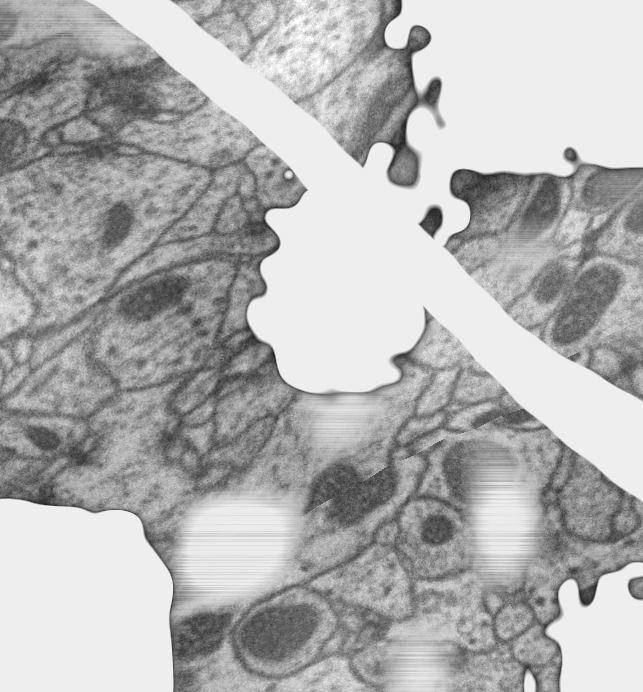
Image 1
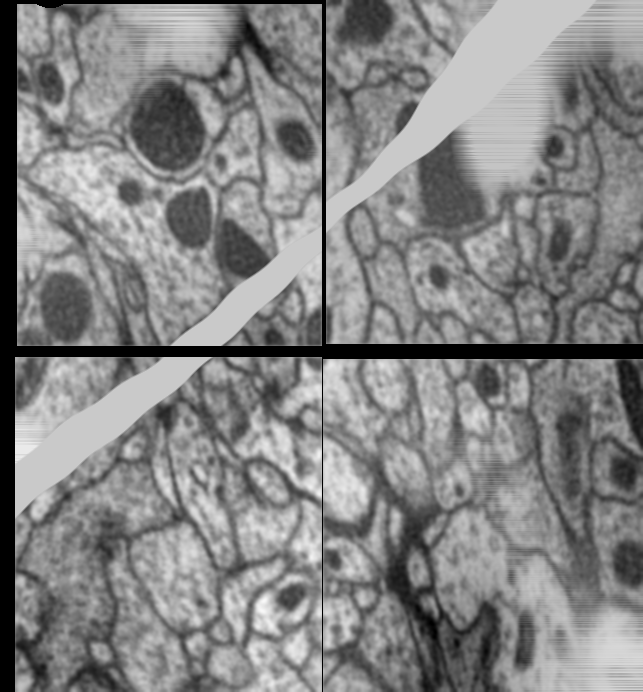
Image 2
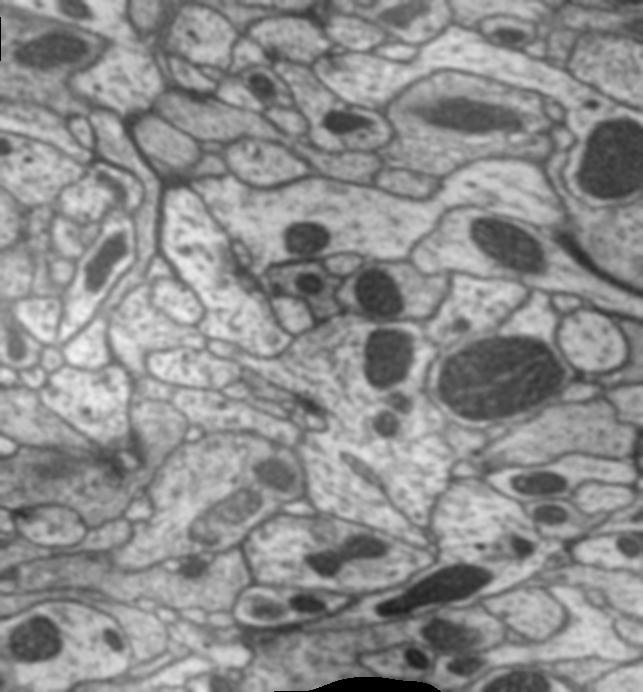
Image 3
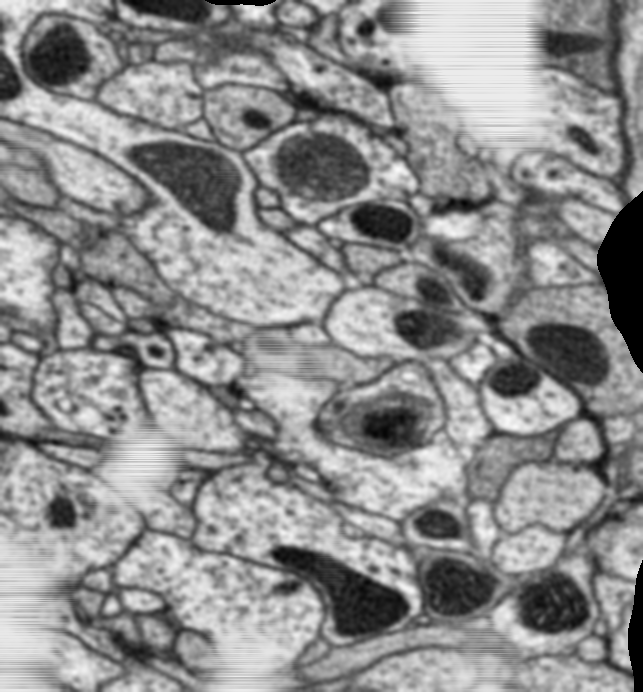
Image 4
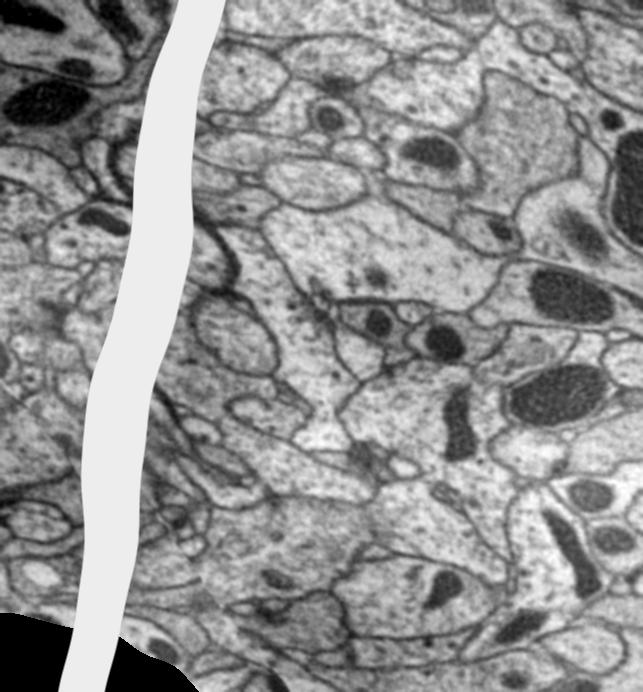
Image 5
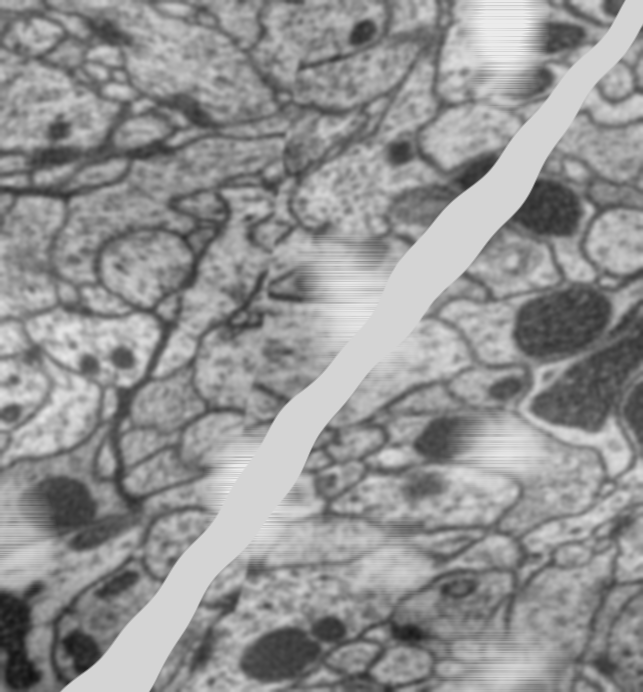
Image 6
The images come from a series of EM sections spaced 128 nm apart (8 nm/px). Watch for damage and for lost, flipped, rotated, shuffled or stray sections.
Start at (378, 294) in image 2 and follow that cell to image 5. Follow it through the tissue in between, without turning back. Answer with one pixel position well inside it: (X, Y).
(436, 208)

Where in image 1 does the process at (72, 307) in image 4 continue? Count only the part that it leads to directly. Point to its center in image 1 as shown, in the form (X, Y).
(203, 383)

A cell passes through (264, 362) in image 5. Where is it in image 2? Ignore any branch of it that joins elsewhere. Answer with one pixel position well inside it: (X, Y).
(267, 479)

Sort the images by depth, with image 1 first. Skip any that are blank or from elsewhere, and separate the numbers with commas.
1, 4, 6, 5, 3, 2

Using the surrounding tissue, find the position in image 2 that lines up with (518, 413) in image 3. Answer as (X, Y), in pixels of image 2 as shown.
(131, 111)

